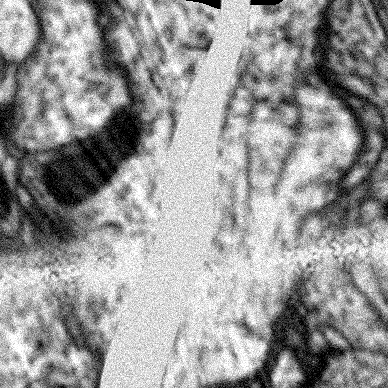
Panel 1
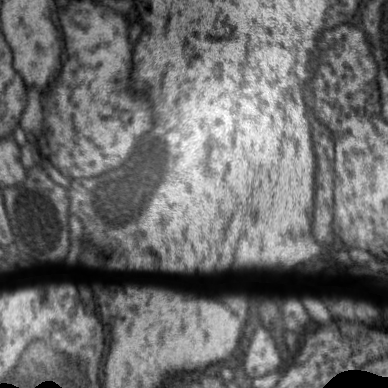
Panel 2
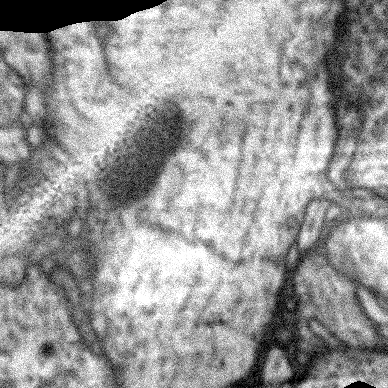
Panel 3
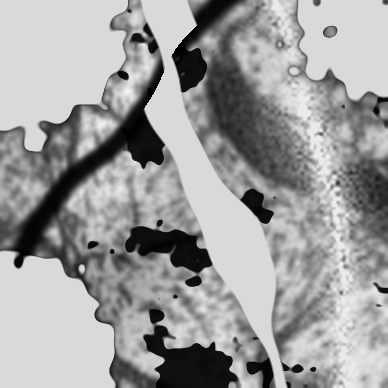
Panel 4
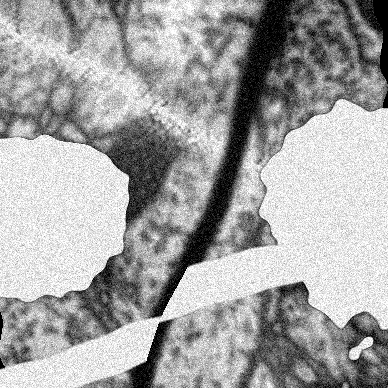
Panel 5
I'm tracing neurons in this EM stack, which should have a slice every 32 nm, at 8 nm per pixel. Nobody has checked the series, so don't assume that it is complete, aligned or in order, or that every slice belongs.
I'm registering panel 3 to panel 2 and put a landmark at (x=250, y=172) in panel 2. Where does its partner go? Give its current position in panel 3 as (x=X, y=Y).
(x=267, y=142)

